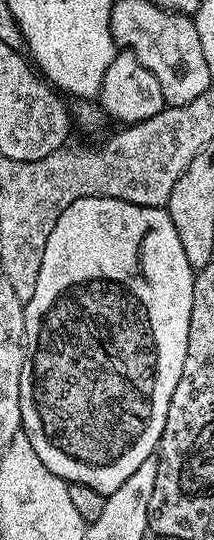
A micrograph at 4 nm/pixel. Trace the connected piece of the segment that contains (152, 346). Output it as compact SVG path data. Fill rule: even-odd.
M81 198L76 200L76 204L68 204L64 212L60 212L60 220L56 220L56 228L52 228L52 236L48 236L48 244L44 244L44 260L40 260L40 272L36 276L36 292L32 292L32 300L24 303L26 307L26 359L24 368L20 372L20 416L22 417L21 433L32 440L32 448L36 448L40 460L44 460L44 465L48 472L56 472L66 483L88 484L88 488L96 488L96 492L108 495L116 492L144 460L155 457L158 449L158 441L162 439L164 424L168 420L168 404L172 400L172 392L176 392L176 384L180 384L180 372L184 372L184 356L188 356L188 328L192 320L192 296L194 295L194 280L196 272L188 264L188 256L184 256L184 248L180 245L180 235L176 232L176 224L172 224L169 209L160 206L137 206L128 204L124 200L115 198Z

